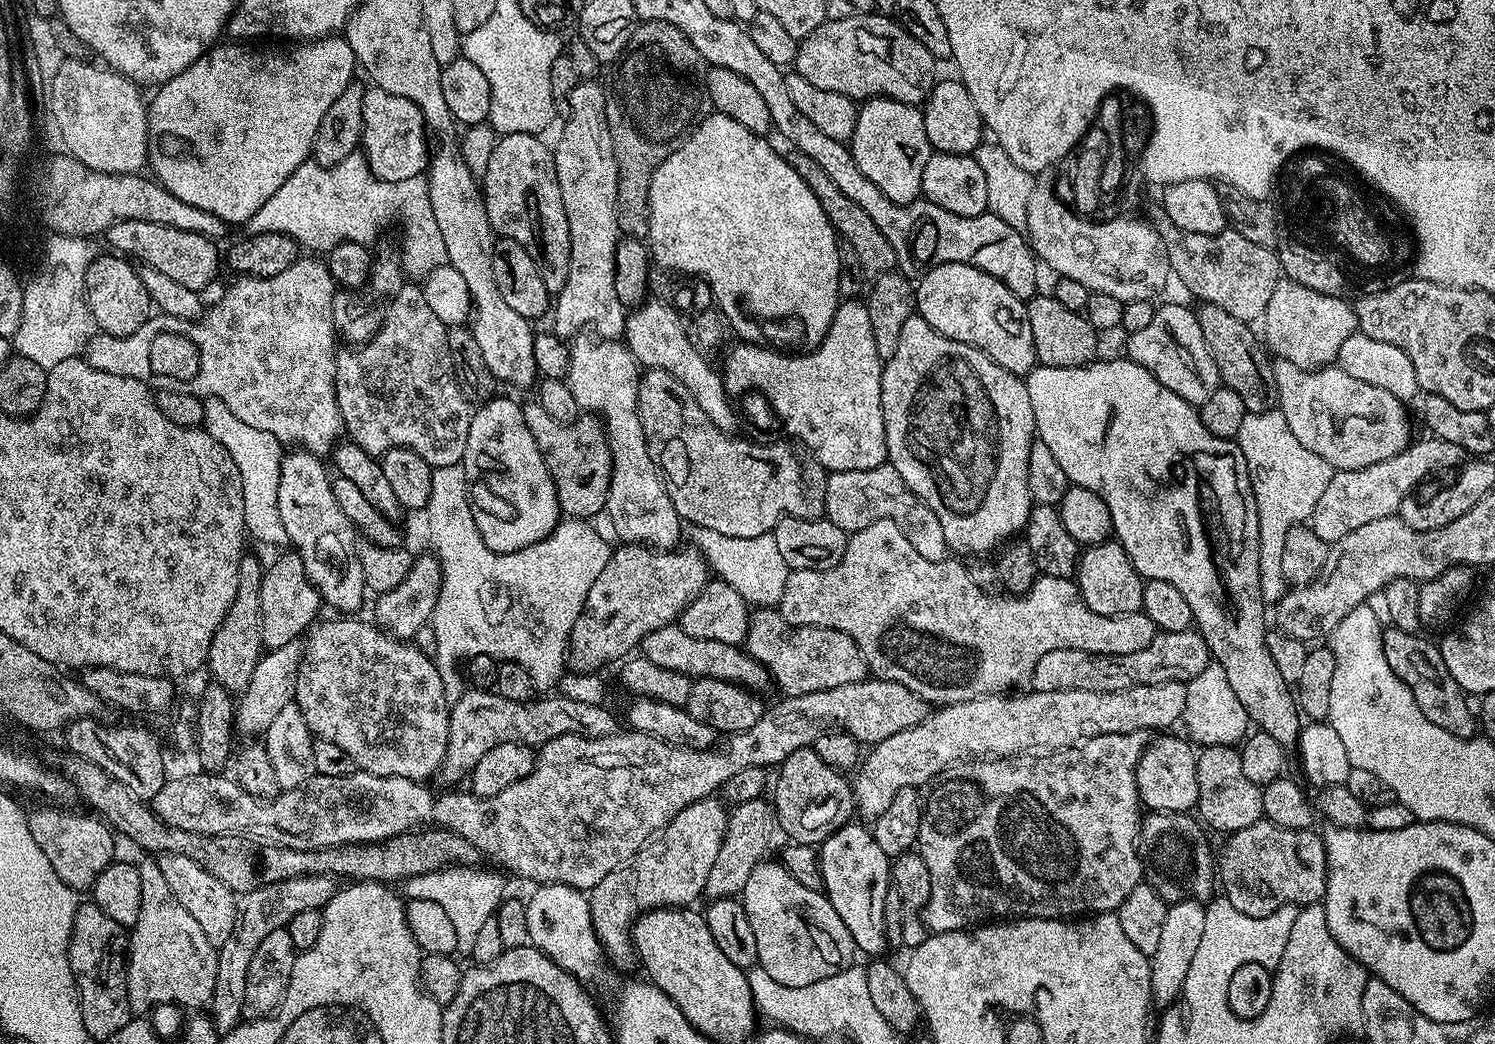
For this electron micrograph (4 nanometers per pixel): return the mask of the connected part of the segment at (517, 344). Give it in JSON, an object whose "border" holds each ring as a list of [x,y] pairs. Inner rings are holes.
{"border":[[[444,144],[433,151],[426,169],[430,210],[434,210],[434,222],[442,230],[442,242],[446,242],[448,263],[466,282],[472,299],[470,327],[474,342],[482,350],[482,359],[490,366],[501,385],[513,384],[516,388],[531,389],[537,383],[538,373],[534,362],[534,328],[522,314],[516,313],[502,298],[498,282],[494,282],[494,262],[492,245],[494,233],[488,225],[488,215],[484,209],[484,197],[477,177],[470,171],[459,147]]]}

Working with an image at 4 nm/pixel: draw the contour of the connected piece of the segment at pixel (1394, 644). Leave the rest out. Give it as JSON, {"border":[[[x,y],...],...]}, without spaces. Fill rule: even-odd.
{"border":[[[1389,627],[1384,634],[1386,662],[1390,662],[1390,670],[1398,674],[1401,682],[1408,685],[1414,694],[1414,702],[1418,702],[1418,710],[1422,710],[1434,726],[1442,726],[1442,730],[1461,736],[1463,740],[1473,739],[1478,732],[1478,718],[1470,714],[1466,706],[1466,693],[1460,689],[1458,682],[1454,682],[1450,670],[1446,670],[1439,647],[1422,637],[1415,632]]]}

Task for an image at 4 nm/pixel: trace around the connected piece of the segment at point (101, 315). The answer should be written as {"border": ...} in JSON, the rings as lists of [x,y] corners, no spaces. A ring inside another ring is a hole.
{"border":[[[120,254],[97,255],[90,262],[84,275],[84,290],[92,323],[105,336],[129,336],[147,322],[153,315],[154,305],[150,294],[139,278],[138,271],[132,268],[133,261]]]}

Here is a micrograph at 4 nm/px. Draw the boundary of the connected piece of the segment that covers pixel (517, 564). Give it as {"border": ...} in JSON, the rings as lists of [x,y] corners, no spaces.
{"border":[[[460,464],[454,466],[442,466],[441,468],[433,468],[432,481],[430,482],[430,498],[428,499],[428,507],[426,515],[428,515],[428,536],[432,539],[431,551],[436,557],[436,561],[440,563],[442,570],[442,586],[438,594],[438,602],[434,602],[434,610],[432,611],[432,619],[430,627],[434,630],[434,638],[438,638],[438,650],[435,654],[436,669],[438,674],[442,674],[442,686],[448,689],[446,700],[449,705],[453,704],[466,691],[466,680],[463,673],[456,667],[467,661],[469,658],[478,654],[486,654],[493,656],[497,662],[501,660],[509,660],[510,662],[518,662],[518,666],[526,666],[526,670],[530,670],[530,678],[534,678],[534,686],[538,690],[552,690],[559,685],[559,682],[566,673],[566,661],[568,659],[568,639],[574,630],[574,622],[578,622],[578,614],[582,614],[582,606],[586,602],[586,594],[590,594],[590,586],[594,586],[594,578],[598,578],[598,574],[602,574],[606,562],[610,562],[614,548],[608,545],[606,541],[600,537],[600,532],[595,528],[595,523],[588,520],[573,520],[571,518],[561,519],[556,529],[546,538],[542,538],[538,542],[534,542],[530,546],[526,546],[517,552],[495,552],[490,550],[490,546],[486,546],[486,542],[482,538],[482,534],[478,534],[478,526],[474,522],[474,514],[472,513],[472,505],[468,495],[468,479]]]}

